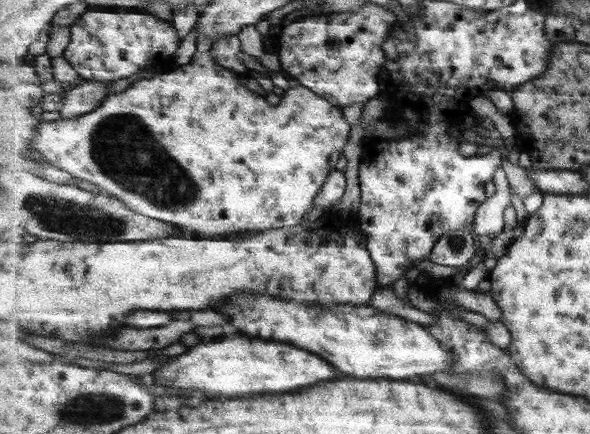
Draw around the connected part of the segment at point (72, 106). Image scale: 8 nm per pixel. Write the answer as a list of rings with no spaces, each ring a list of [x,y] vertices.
[[[86,80],[72,91],[67,92],[64,98],[64,107],[61,110],[63,119],[75,119],[82,115],[93,113],[101,108],[110,97],[108,81]]]

